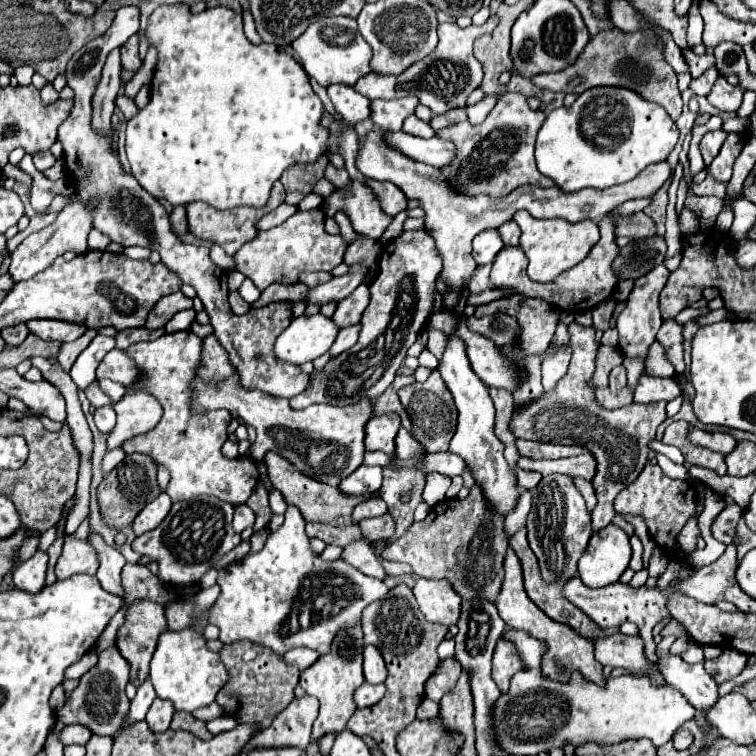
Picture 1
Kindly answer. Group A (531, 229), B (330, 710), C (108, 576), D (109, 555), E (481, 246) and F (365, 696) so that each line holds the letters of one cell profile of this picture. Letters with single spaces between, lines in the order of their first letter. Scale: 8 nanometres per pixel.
A
B
C D
E
F

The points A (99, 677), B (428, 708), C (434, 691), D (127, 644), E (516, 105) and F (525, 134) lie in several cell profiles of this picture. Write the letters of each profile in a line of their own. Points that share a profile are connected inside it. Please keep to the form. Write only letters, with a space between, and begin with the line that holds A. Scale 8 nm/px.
A
B
C
D
E F

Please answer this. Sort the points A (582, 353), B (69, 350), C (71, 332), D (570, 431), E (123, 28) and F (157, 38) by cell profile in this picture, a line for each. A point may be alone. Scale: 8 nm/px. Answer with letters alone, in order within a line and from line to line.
A D
B
C
E
F

